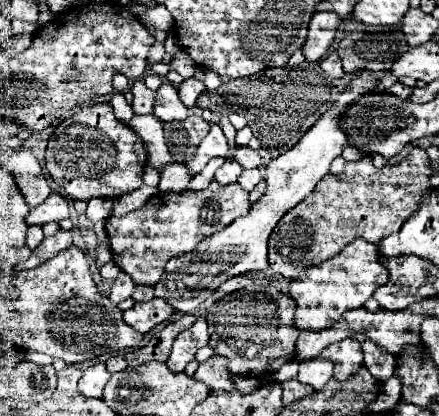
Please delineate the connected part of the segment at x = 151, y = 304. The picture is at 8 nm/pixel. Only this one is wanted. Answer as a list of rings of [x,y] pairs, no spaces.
[[[155,297],[145,303],[135,303],[131,309],[123,311],[123,321],[127,321],[127,325],[131,325],[135,331],[147,333],[155,325],[167,321],[173,313],[175,309],[167,301]]]

